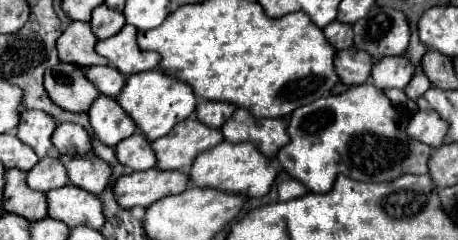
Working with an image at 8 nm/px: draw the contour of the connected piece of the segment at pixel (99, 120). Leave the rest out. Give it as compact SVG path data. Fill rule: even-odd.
M100 95L92 103L92 107L88 109L88 117L94 137L108 147L114 147L118 141L126 139L136 131L136 125L128 121L128 115L120 111L120 105L116 105L114 99L104 95Z

